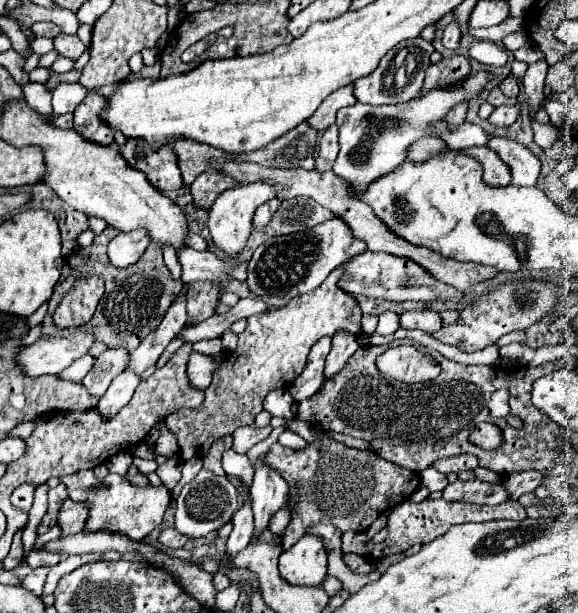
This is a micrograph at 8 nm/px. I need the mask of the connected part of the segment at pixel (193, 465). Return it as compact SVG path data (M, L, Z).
M193 457L193 459L189 459L185 465L183 465L183 475L181 475L181 481L177 483L177 487L171 491L171 497L173 497L173 501L177 499L177 493L181 491L181 487L185 485L185 483L189 483L199 471L201 471L201 459L199 457Z

